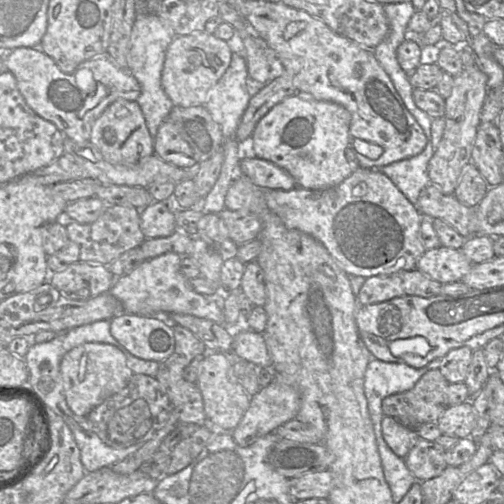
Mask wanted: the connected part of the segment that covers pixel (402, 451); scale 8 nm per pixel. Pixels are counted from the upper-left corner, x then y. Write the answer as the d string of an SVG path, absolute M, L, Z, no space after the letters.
M384 415L381 427L383 438L389 448L403 459L420 439L415 429L403 425L390 416Z

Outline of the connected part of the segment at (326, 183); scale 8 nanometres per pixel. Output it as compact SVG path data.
M295 94L273 106L259 120L251 138L242 141L241 145L253 156L270 161L285 170L294 178L296 187L322 190L339 185L354 171L345 156L351 142L350 123L351 113L342 105Z

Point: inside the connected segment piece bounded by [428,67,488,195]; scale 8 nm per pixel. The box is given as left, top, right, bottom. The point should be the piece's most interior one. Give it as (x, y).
(452, 156)

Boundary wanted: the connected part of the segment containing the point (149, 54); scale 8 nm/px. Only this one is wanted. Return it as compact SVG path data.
M138 4L127 52L127 70L137 79L140 85L140 95L136 101L141 108L146 126L153 138L174 106L164 92L161 75L167 48L175 37L174 31L167 25L166 21L155 13L144 11L143 4Z

